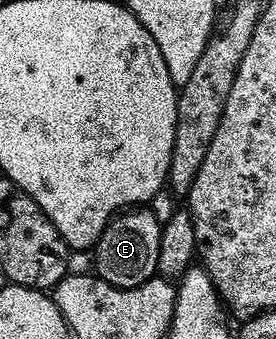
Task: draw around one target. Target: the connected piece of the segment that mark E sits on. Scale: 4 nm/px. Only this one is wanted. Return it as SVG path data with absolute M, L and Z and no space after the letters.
M129 210L108 221L105 227L100 229L96 245L91 252L92 267L96 275L106 280L112 288L138 288L148 280L154 279L155 261L157 250L161 246L162 231L162 225L157 223L157 219L149 210Z

